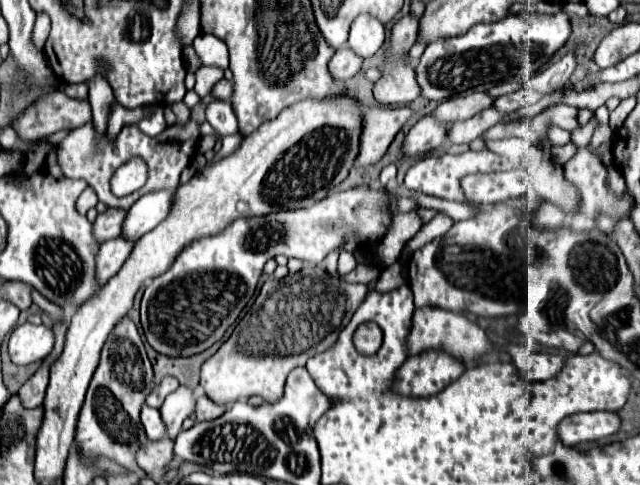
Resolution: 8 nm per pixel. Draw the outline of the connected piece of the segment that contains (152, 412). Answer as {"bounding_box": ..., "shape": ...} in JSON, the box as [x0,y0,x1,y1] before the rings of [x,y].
{"bounding_box":[141,405,167,441],"shape":[[[143,405],[141,421],[143,421],[147,437],[151,441],[159,441],[159,439],[167,437],[167,425],[165,425],[165,421],[163,421],[163,417],[161,417],[161,413],[157,409],[151,409],[151,407]]]}

